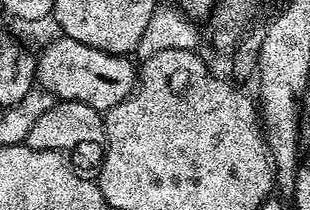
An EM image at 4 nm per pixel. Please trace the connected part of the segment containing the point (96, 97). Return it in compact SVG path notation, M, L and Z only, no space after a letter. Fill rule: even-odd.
M58 36L35 59L35 76L42 89L65 102L84 102L89 108L106 112L133 93L137 85L137 66L127 56L101 52L66 36Z

